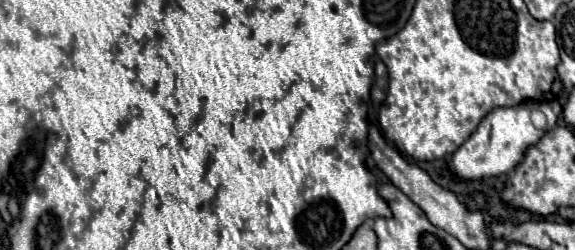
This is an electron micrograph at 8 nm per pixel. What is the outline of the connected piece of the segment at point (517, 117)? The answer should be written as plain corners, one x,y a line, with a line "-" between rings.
532,100
520,102
516,106
508,108
494,108
476,128
476,132
454,152
450,160
452,172
456,172
462,180
480,180
484,176
498,176
514,170
520,160
524,158
524,152
544,136
546,130
534,128
532,120

